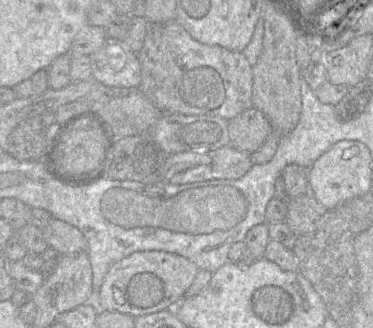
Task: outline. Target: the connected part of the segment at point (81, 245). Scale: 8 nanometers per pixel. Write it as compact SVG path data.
M52 218L42 229L47 248L52 248L62 255L71 255L87 251L87 240L75 226L56 218Z

